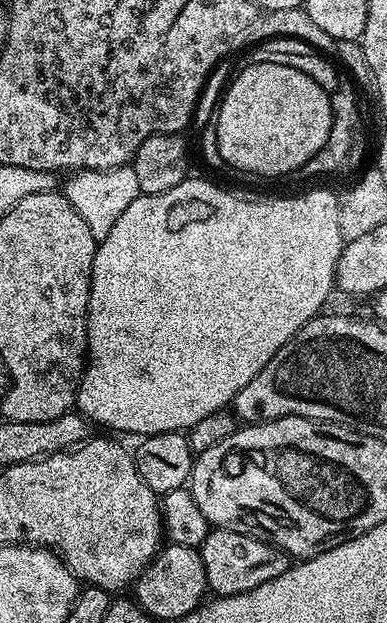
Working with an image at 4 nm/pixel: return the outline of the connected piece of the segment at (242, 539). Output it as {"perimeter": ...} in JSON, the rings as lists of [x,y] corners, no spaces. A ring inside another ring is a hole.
{"perimeter":[[[220,527],[212,529],[205,541],[199,546],[201,561],[205,561],[205,577],[207,586],[216,596],[236,595],[249,589],[257,589],[257,585],[265,585],[265,581],[273,581],[273,577],[281,577],[293,566],[293,560],[279,547],[261,541],[257,537],[249,537],[245,533],[233,533]]]}

